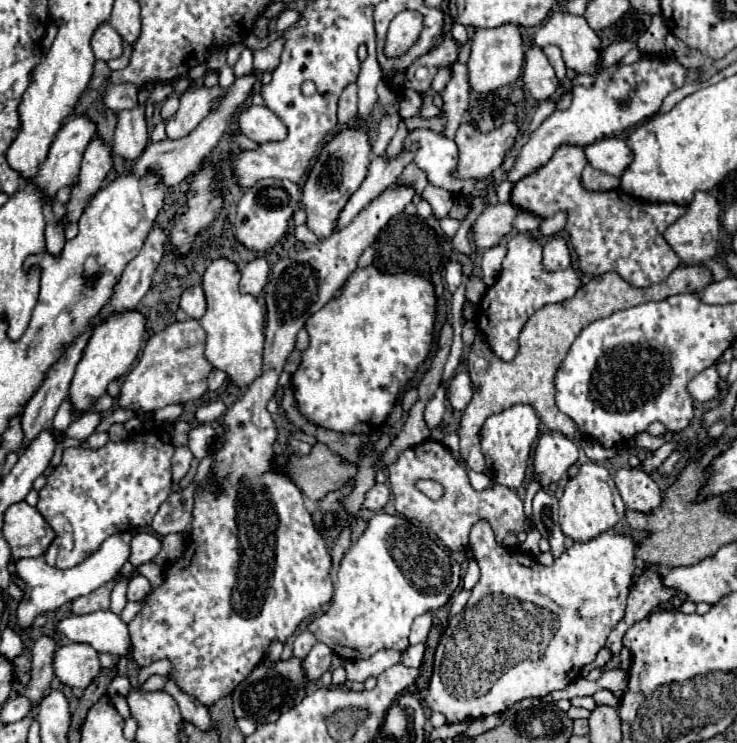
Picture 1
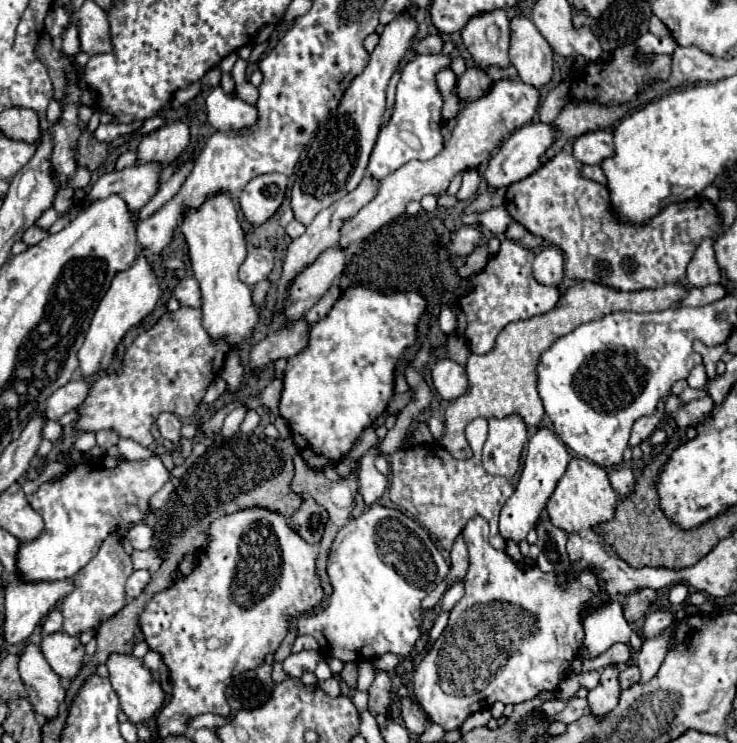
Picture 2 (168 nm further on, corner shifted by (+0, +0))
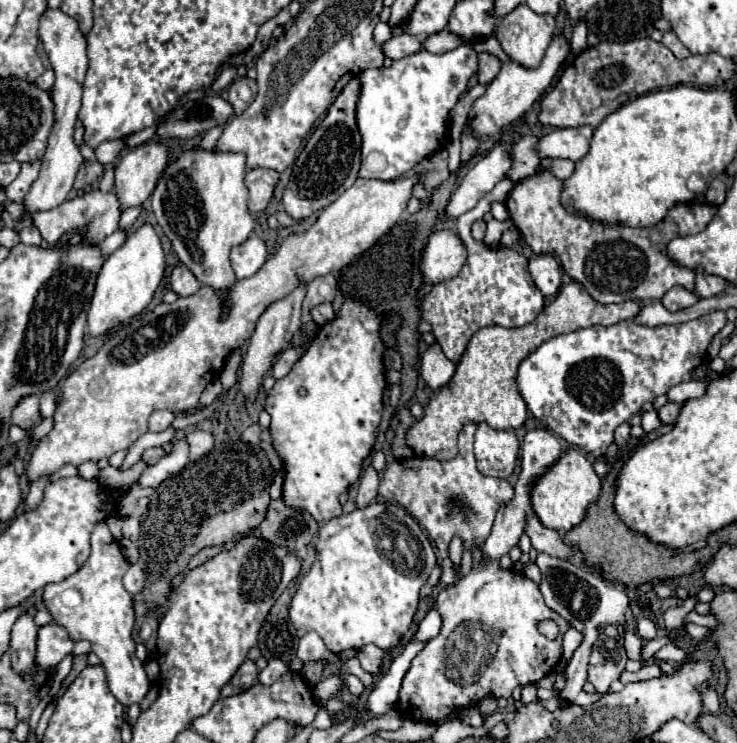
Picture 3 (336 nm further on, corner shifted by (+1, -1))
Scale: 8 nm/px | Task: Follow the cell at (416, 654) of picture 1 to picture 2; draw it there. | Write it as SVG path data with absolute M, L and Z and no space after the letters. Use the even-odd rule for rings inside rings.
M381 655L379 659L375 659L375 665L383 671L393 671L399 665L399 661L401 661L401 657L397 657L397 655Z

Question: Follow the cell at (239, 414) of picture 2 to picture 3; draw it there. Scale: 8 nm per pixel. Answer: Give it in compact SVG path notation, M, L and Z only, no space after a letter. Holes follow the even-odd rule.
M332 274L314 278L306 286L306 298L302 304L302 328L308 334L308 338L312 338L316 334L316 328L318 328L310 318L310 310L322 302L334 300L334 294L336 294L336 278Z

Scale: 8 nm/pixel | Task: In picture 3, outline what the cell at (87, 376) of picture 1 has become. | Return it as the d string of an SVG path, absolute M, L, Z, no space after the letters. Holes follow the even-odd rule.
M144 224L132 234L128 234L126 242L114 250L102 264L102 272L98 272L94 296L88 310L88 332L90 336L100 336L116 324L138 316L152 300L158 284L164 276L164 250L160 246L160 238L152 224Z

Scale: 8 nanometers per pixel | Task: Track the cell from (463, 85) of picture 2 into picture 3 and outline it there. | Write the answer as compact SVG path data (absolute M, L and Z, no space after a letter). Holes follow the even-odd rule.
M488 52L478 54L478 60L480 60L478 82L480 82L480 84L490 84L490 80L494 80L494 76L500 72L502 62L500 62L494 54L488 54Z

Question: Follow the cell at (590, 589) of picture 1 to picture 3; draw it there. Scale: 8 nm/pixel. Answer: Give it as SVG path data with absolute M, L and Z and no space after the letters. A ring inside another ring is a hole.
M476 548L472 556L472 572L460 578L456 584L440 590L436 598L436 608L442 616L440 634L424 644L418 656L410 662L406 676L402 678L402 686L398 692L398 712L404 718L436 722L448 718L448 714L452 714L456 708L476 706L488 694L496 698L510 698L514 688L534 684L542 676L550 674L562 656L562 636L570 624L566 624L562 616L546 606L538 584L534 584L530 578L516 576L512 570L502 570L496 560L484 562L480 548ZM546 618L554 620L560 626L560 634L554 640L542 636L536 628L538 622Z

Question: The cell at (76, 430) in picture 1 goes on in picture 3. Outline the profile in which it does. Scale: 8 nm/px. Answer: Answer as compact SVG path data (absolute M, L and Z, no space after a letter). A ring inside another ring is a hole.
M26 396L26 400L18 402L18 408L12 412L12 422L24 430L34 428L42 418L38 410L38 398L40 396Z

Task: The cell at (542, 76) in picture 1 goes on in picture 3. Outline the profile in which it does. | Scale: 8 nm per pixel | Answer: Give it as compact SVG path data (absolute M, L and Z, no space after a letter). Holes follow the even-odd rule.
M520 4L496 26L496 38L504 52L526 68L536 68L554 36L554 16L536 14Z

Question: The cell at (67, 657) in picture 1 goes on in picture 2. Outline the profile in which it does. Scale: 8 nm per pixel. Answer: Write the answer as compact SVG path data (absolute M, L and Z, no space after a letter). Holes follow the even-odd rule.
M63 631L45 637L41 651L51 669L67 681L73 681L85 665L85 647L81 645L79 637L67 635Z

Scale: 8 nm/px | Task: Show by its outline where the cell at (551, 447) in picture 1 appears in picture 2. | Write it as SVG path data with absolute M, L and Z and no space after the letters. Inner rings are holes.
M541 427L527 445L527 457L525 457L525 465L521 471L521 479L519 485L515 487L515 493L511 495L511 499L503 505L501 509L501 519L499 519L499 531L505 539L513 539L513 541L523 541L527 537L527 533L535 527L539 513L545 509L547 499L551 497L551 491L555 491L555 483L559 483L559 479L563 477L563 471L567 469L567 463L571 461L571 455L567 453L565 443L547 427Z

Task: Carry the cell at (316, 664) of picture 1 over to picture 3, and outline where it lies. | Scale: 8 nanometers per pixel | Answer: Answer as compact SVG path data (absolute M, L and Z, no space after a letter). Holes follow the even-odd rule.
M270 660L268 666L258 672L258 680L256 680L256 682L264 684L264 686L270 686L270 684L274 684L282 674L286 674L286 672L300 672L300 670L302 670L302 662L298 662L298 660L294 660L294 662L290 662L290 664L282 662L282 660Z

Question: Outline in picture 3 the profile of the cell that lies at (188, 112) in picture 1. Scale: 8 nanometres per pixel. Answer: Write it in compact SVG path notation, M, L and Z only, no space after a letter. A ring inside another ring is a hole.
M150 140L120 156L114 170L114 194L118 196L122 212L130 206L144 204L164 172L168 150L164 142Z

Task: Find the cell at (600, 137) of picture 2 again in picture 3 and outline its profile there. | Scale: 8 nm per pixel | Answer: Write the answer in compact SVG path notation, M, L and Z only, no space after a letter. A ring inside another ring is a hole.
M590 126L556 128L552 132L538 136L536 152L540 158L570 158L576 162L586 156L590 148L590 138L592 138Z

